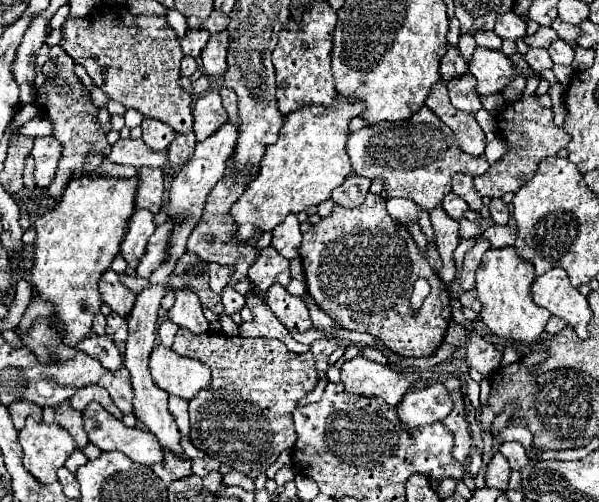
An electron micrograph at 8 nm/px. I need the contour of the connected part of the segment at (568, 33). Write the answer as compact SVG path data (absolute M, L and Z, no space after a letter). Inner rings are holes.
M555 19L551 23L551 29L563 39L563 41L575 41L577 35L579 35L579 27L577 25L571 25L571 23L565 23L561 19Z

